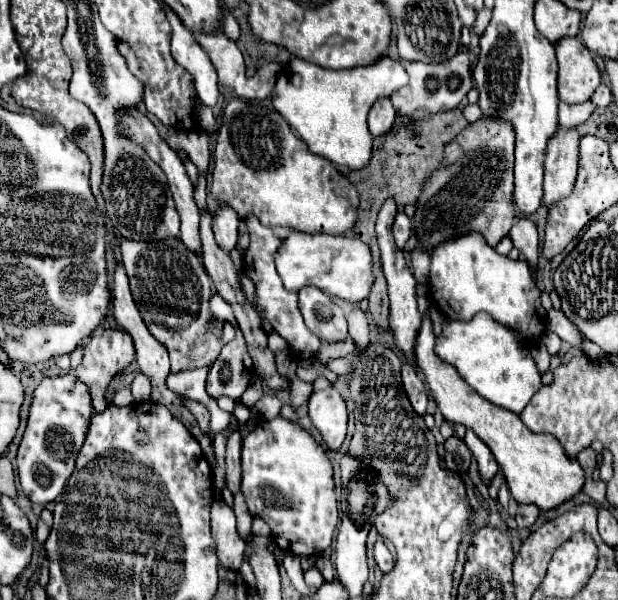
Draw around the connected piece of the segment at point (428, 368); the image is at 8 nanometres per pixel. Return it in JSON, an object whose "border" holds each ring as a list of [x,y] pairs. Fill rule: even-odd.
{"border":[[[427,310],[415,338],[415,364],[423,372],[431,396],[445,420],[451,424],[463,424],[465,428],[473,430],[493,450],[493,456],[507,478],[511,496],[519,504],[535,504],[541,510],[551,510],[561,502],[573,498],[585,482],[585,474],[579,462],[563,454],[563,446],[559,446],[557,438],[547,434],[533,434],[517,414],[511,414],[499,406],[491,406],[491,402],[479,398],[479,394],[475,394],[475,390],[471,390],[471,386],[459,378],[455,366],[443,362],[435,354],[435,340],[437,338],[433,334],[431,310]]]}

